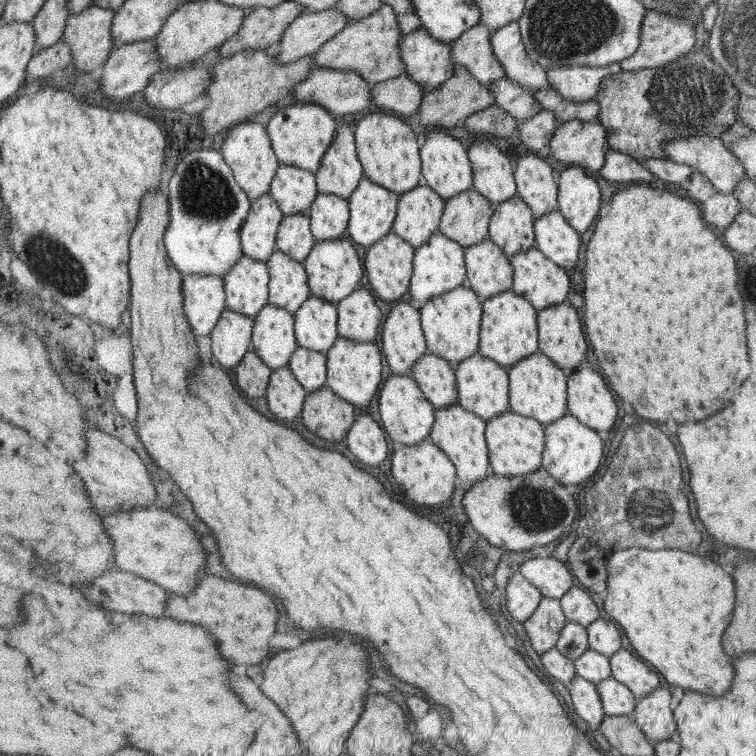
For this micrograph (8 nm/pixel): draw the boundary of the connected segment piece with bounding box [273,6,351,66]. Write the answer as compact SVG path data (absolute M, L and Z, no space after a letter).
M336 6L313 13L303 13L290 23L283 32L281 41L273 48L274 60L284 66L300 60L305 56L313 55L326 42L338 35L350 20Z

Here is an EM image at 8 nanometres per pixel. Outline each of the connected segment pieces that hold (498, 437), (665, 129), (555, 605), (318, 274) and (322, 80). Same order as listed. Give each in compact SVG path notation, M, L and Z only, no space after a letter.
M512 410L501 412L489 420L486 440L489 441L490 464L493 464L494 474L507 477L527 475L538 470L542 464L542 450L545 450L544 428L534 417L522 416Z
M696 46L696 50L691 50L689 53L680 56L680 58L668 66L663 66L662 68L654 68L651 70L640 69L637 71L621 71L616 75L608 75L604 78L604 82L601 82L600 90L597 92L597 96L594 96L594 100L598 101L601 106L599 110L598 120L607 128L609 136L607 136L607 144L609 149L623 152L628 154L632 158L639 161L644 159L664 159L667 154L665 153L665 148L663 144L669 142L669 140L674 140L675 138L684 138L685 136L702 136L707 134L708 136L719 137L723 132L728 130L729 126L738 121L737 110L735 106L739 104L739 90L732 84L732 80L728 78L728 74L722 70L722 68L713 60L710 60L710 56L706 54L706 48L702 52L702 48Z
M543 597L533 615L523 622L532 648L539 655L553 650L567 621L561 600Z
M348 238L318 241L303 264L306 265L306 273L309 274L310 291L315 297L322 297L335 304L357 291L364 276L362 262Z
M314 68L309 78L291 90L290 94L297 103L318 103L340 118L348 113L367 112L373 104L373 84L361 78L361 74L349 70Z

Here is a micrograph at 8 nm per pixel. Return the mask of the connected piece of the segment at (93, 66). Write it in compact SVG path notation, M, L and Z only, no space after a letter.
M94 5L88 10L69 15L62 40L70 45L72 56L76 60L75 68L79 74L98 73L109 60L115 48L114 36L111 33L115 13L112 9Z

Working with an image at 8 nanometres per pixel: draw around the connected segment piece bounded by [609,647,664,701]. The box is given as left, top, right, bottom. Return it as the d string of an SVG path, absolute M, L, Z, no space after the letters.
M623 647L609 658L611 676L625 684L642 700L647 694L662 686L662 676L650 664L641 662Z

